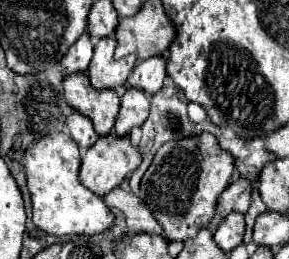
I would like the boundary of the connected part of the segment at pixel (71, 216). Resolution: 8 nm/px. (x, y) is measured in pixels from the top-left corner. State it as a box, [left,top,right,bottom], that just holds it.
[25,132,113,236]

